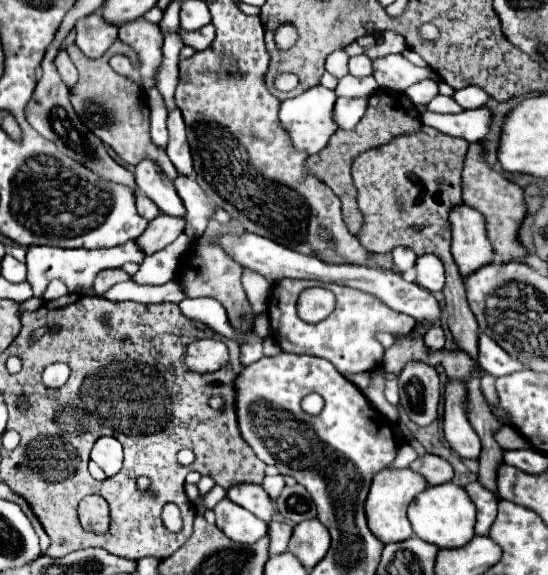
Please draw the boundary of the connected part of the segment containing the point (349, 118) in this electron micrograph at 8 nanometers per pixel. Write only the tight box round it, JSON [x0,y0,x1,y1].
[332,99,368,129]

